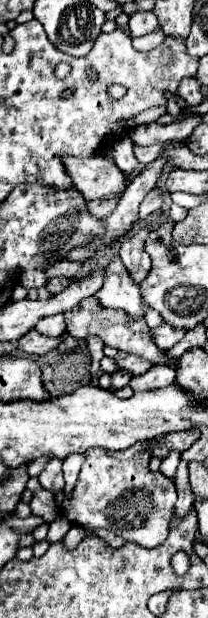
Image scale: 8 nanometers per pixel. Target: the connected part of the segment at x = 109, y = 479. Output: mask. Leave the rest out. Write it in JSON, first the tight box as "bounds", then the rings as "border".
{"bounds":[63,450,177,548],"border":[[[89,450],[87,460],[79,472],[79,480],[73,488],[71,498],[63,500],[63,516],[67,516],[71,522],[85,522],[89,530],[93,528],[107,528],[121,536],[127,542],[137,542],[145,548],[155,548],[167,538],[171,510],[177,500],[177,492],[173,486],[173,480],[161,476],[161,472],[149,472],[149,462],[141,462],[137,454],[131,460],[115,460],[107,456],[105,450]]]}

